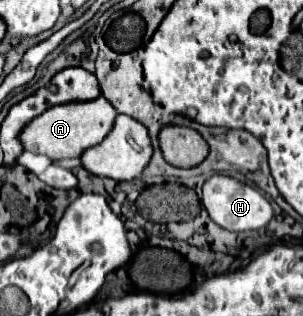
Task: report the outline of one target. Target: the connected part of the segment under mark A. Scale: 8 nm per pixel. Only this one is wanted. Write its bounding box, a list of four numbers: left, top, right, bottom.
[20,98,118,160]

